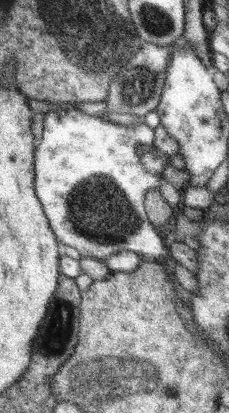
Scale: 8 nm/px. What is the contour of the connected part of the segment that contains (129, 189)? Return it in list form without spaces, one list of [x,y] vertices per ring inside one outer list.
[[[75,108],[44,113],[43,127],[41,141],[37,142],[34,153],[34,188],[58,240],[64,246],[75,247],[82,257],[101,261],[123,251],[131,251],[147,260],[171,257],[155,225],[147,221],[146,207],[143,207],[146,193],[157,187],[161,174],[147,170],[135,153],[137,145],[153,143],[154,129],[145,122],[131,125],[105,123],[101,118],[91,117]]]

